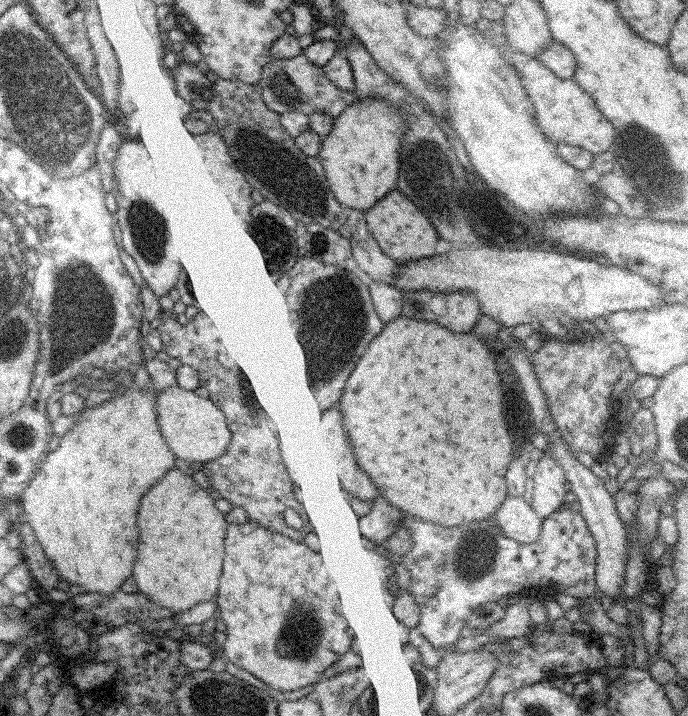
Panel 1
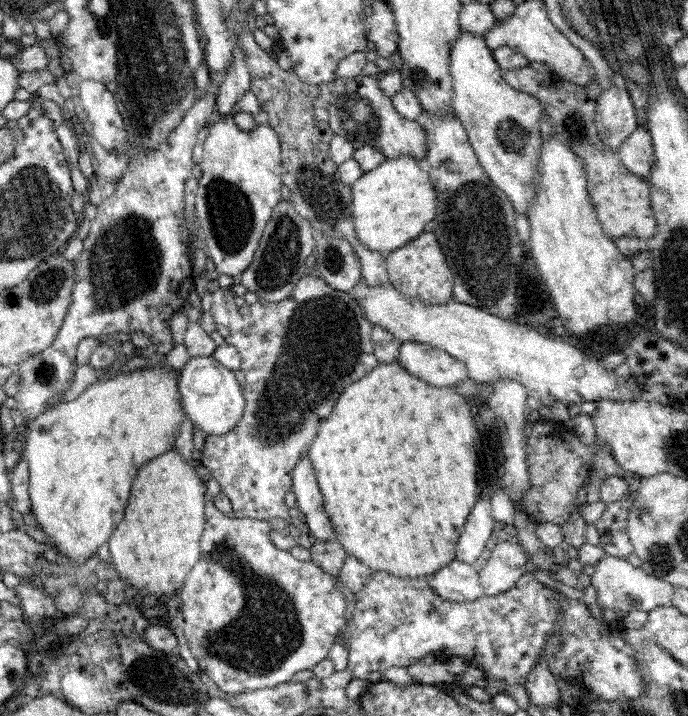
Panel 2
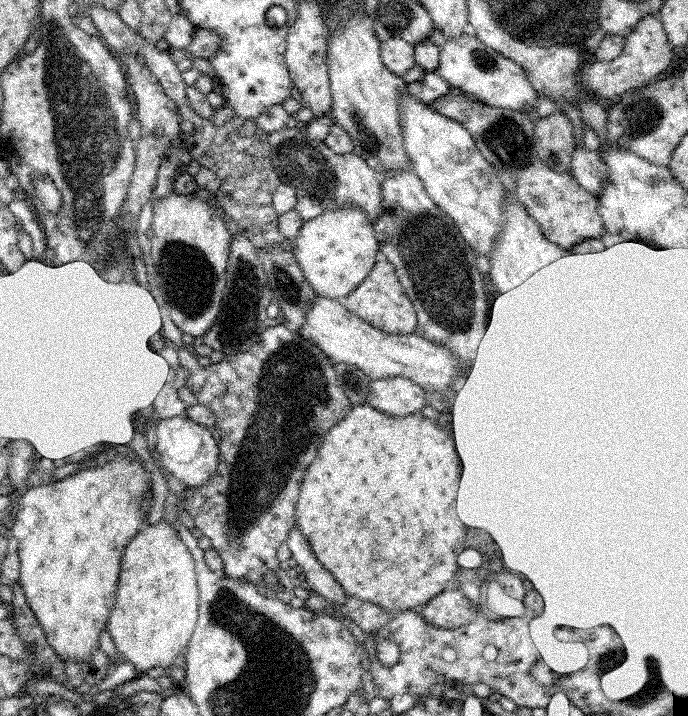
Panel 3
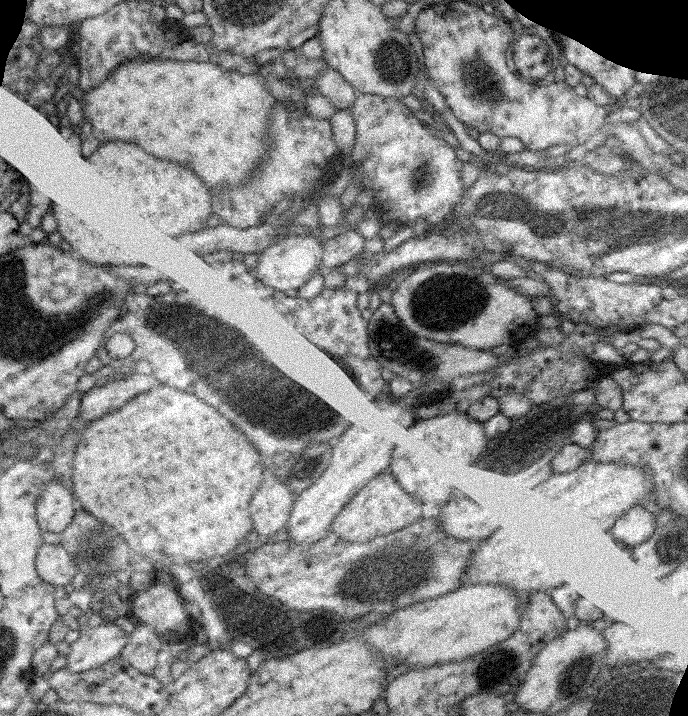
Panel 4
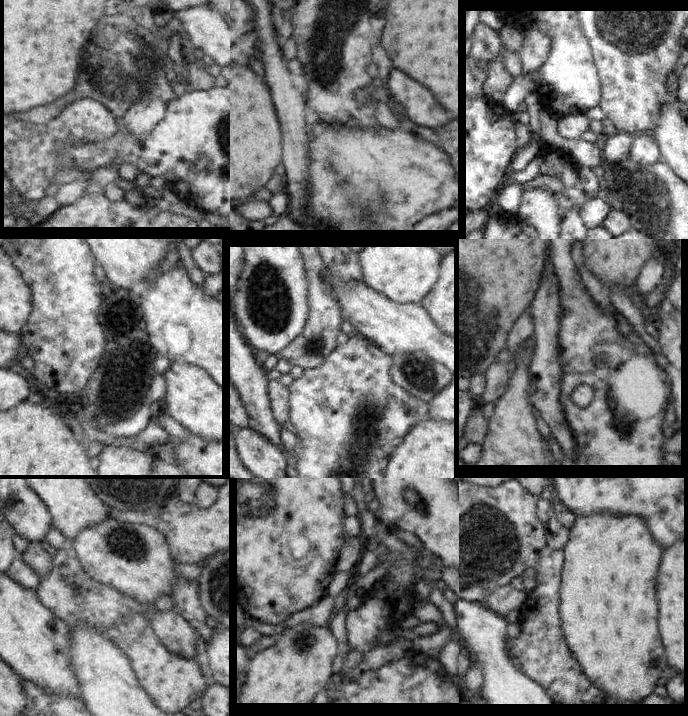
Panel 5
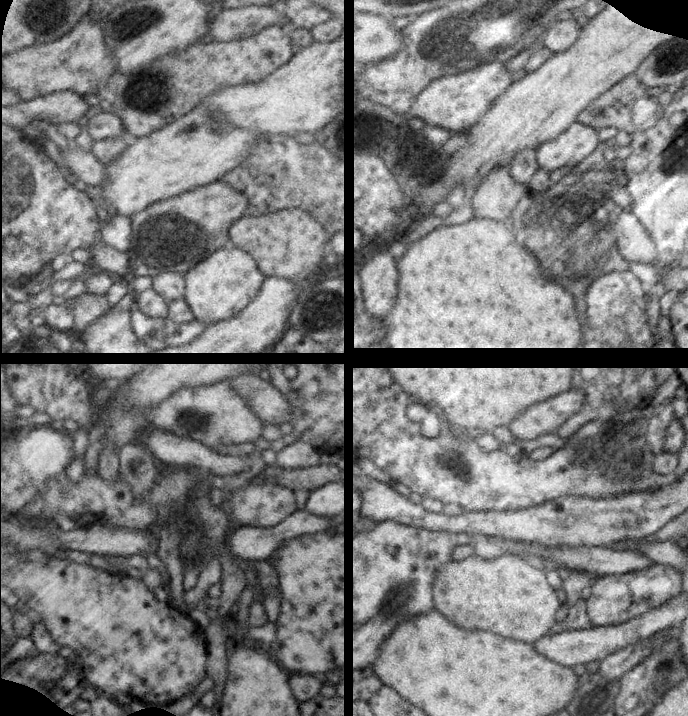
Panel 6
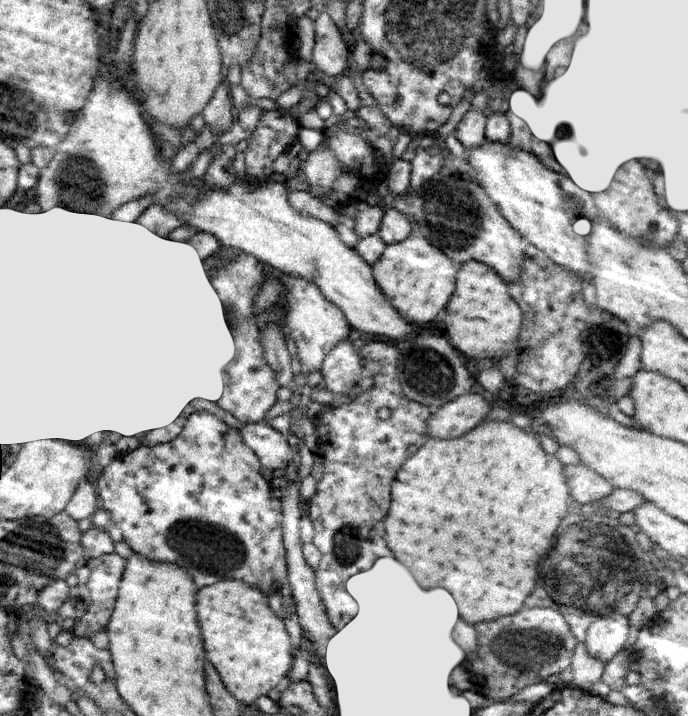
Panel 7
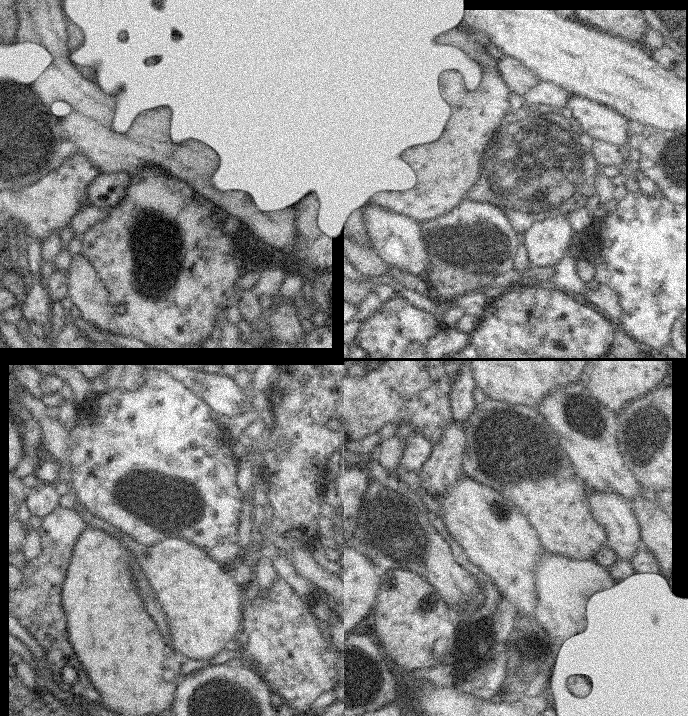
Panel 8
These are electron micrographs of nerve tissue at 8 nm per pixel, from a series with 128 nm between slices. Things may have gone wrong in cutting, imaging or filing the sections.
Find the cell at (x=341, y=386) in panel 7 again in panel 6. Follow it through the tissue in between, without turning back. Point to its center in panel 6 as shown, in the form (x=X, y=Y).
(x=264, y=397)

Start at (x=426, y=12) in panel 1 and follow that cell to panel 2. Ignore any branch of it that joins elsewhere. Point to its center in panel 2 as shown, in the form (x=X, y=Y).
(x=622, y=203)

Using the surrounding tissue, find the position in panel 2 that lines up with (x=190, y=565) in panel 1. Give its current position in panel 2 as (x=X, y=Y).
(x=163, y=541)

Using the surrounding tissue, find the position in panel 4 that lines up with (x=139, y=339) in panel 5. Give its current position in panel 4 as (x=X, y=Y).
(x=288, y=646)

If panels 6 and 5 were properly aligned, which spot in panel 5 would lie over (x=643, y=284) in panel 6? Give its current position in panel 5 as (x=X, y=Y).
(x=109, y=150)

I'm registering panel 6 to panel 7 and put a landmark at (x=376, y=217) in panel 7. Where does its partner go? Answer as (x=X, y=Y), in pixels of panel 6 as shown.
(x=155, y=301)

